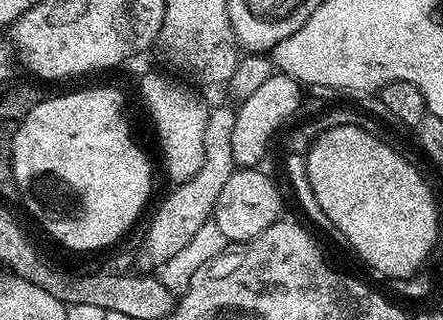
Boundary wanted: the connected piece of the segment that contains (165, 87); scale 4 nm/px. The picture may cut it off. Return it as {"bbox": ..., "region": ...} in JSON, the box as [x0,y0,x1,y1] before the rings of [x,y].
{"bbox":[141,74,210,183],"region":[[[149,74],[141,82],[141,94],[145,97],[145,106],[153,117],[153,126],[157,129],[157,138],[161,141],[161,154],[165,157],[165,174],[170,183],[191,180],[203,168],[205,152],[203,131],[207,129],[210,107],[193,90],[188,90],[181,82],[173,78],[164,78],[161,74]]]}

